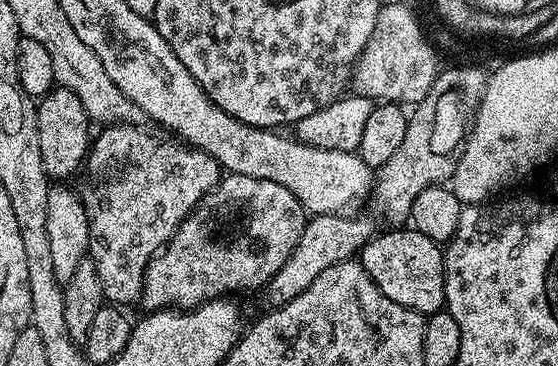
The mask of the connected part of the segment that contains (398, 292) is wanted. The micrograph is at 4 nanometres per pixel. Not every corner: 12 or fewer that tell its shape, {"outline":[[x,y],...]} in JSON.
{"outline":[[409,226],[360,262],[384,298],[425,317],[446,303],[443,245]]}

